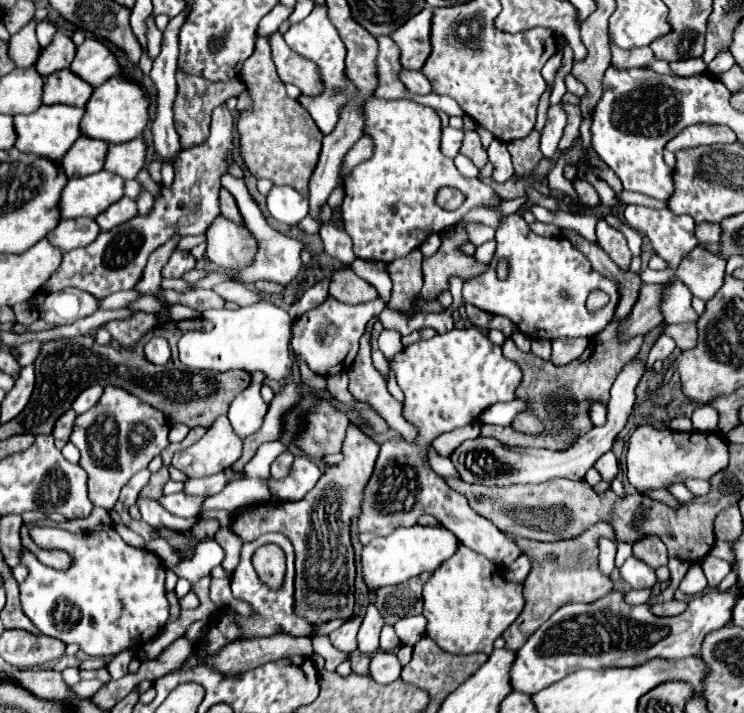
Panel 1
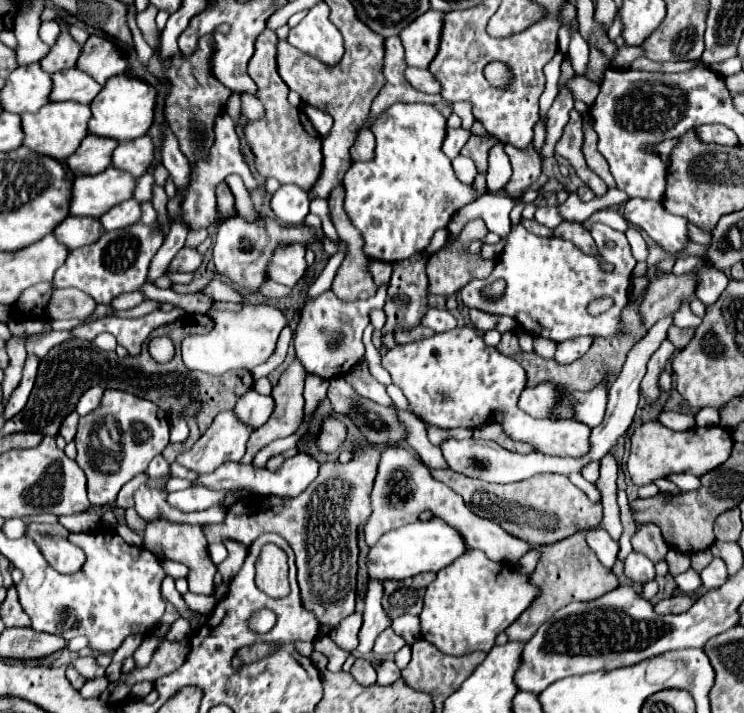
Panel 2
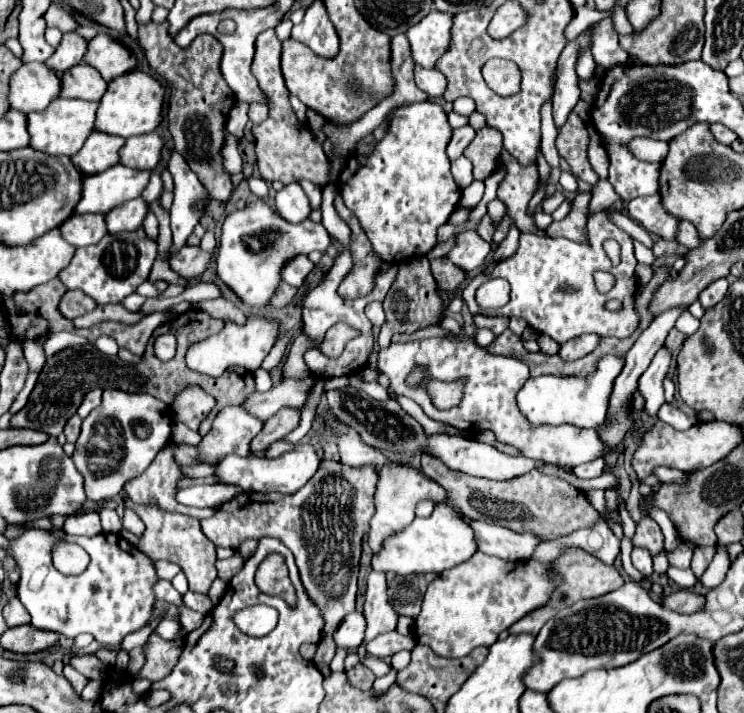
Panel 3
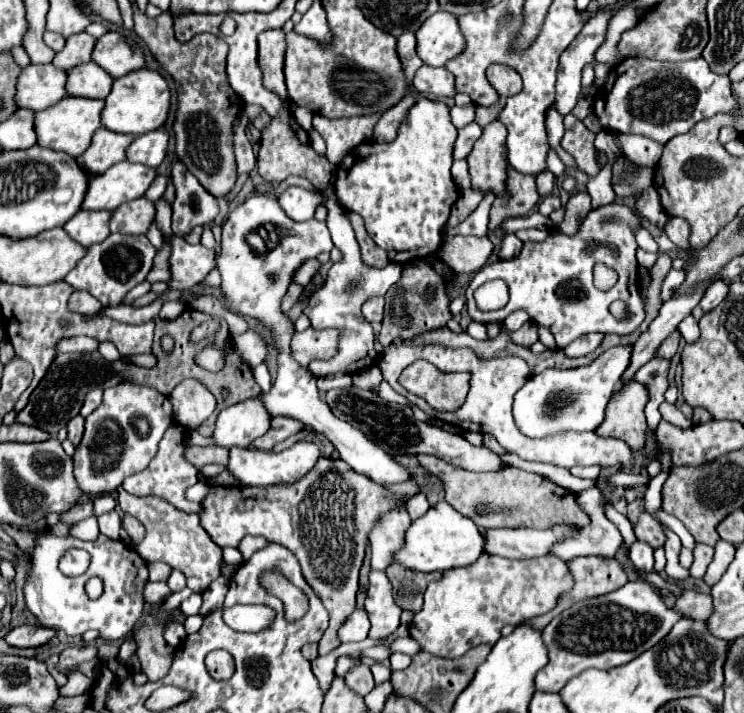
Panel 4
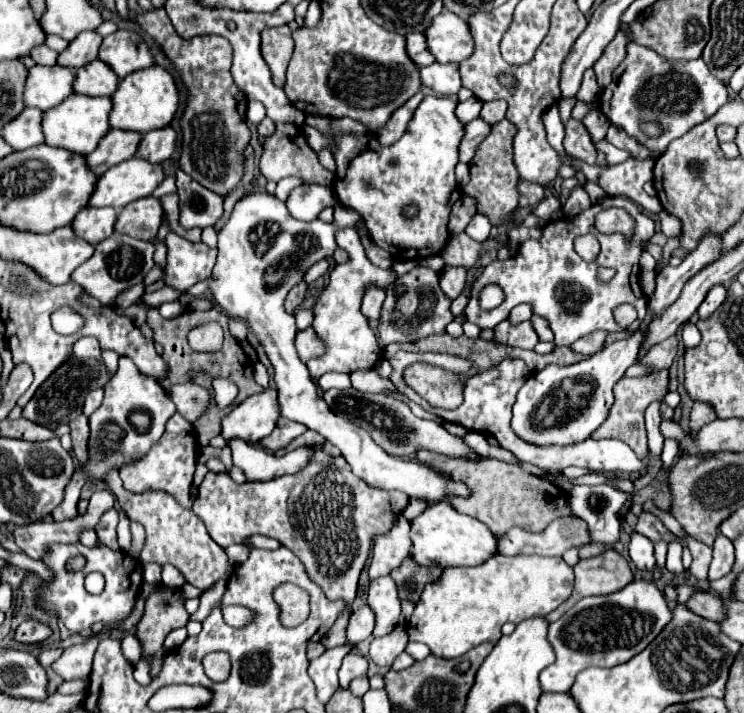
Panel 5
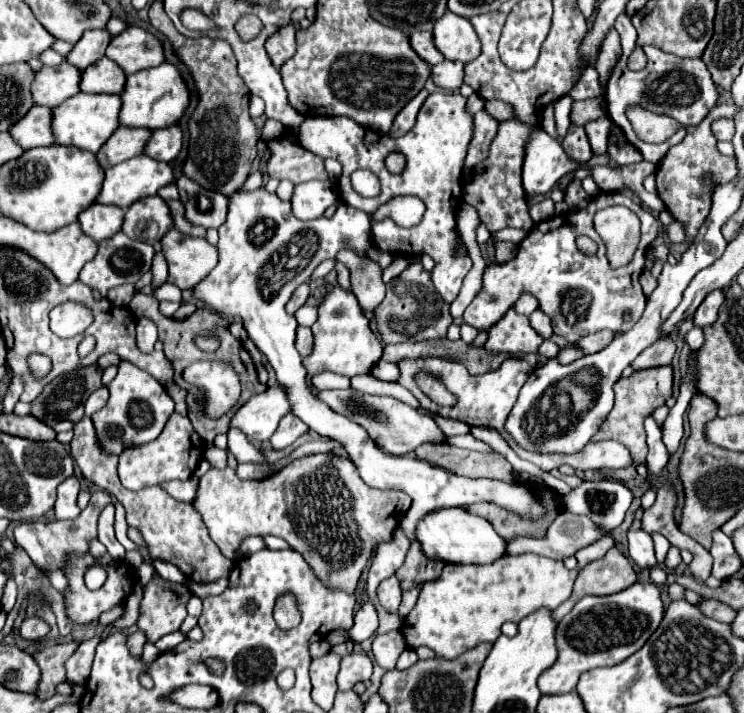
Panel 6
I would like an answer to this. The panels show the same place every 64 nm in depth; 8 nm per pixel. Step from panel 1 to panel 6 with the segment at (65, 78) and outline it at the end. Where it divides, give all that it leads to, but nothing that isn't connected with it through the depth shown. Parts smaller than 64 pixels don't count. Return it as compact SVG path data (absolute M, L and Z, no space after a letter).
M108 58L96 60L92 66L82 70L80 90L88 94L120 94L124 88L124 72L120 72L118 64Z

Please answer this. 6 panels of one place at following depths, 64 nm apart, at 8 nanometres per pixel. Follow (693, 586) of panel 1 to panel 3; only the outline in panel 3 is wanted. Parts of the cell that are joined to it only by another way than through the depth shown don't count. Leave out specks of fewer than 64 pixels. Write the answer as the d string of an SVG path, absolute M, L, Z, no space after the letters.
M670 568L666 572L670 580L676 582L678 586L694 586L696 584L696 576L690 568L686 570L680 570L680 568Z

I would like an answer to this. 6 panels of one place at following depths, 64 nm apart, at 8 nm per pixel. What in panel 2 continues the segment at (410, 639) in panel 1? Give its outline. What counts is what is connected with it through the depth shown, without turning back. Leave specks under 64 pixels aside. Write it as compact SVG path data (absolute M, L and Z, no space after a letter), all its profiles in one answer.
M403 614L392 622L392 628L398 636L402 636L408 644L420 640L420 618L412 614Z

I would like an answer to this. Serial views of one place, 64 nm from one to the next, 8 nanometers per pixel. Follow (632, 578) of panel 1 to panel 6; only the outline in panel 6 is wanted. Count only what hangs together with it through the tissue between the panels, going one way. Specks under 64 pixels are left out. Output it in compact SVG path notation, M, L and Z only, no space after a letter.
M630 530L628 532L628 542L630 542L630 558L640 568L654 568L656 566L654 546L652 546L652 536L650 534L646 534L644 530Z

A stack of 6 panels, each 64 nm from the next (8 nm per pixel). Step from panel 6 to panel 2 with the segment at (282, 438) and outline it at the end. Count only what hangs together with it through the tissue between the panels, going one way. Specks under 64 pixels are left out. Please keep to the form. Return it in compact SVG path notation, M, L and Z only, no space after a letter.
M294 360L272 389L272 397L276 403L272 416L264 426L252 432L240 464L250 464L262 446L270 444L276 438L290 436L300 426L304 416L303 388L304 366Z

